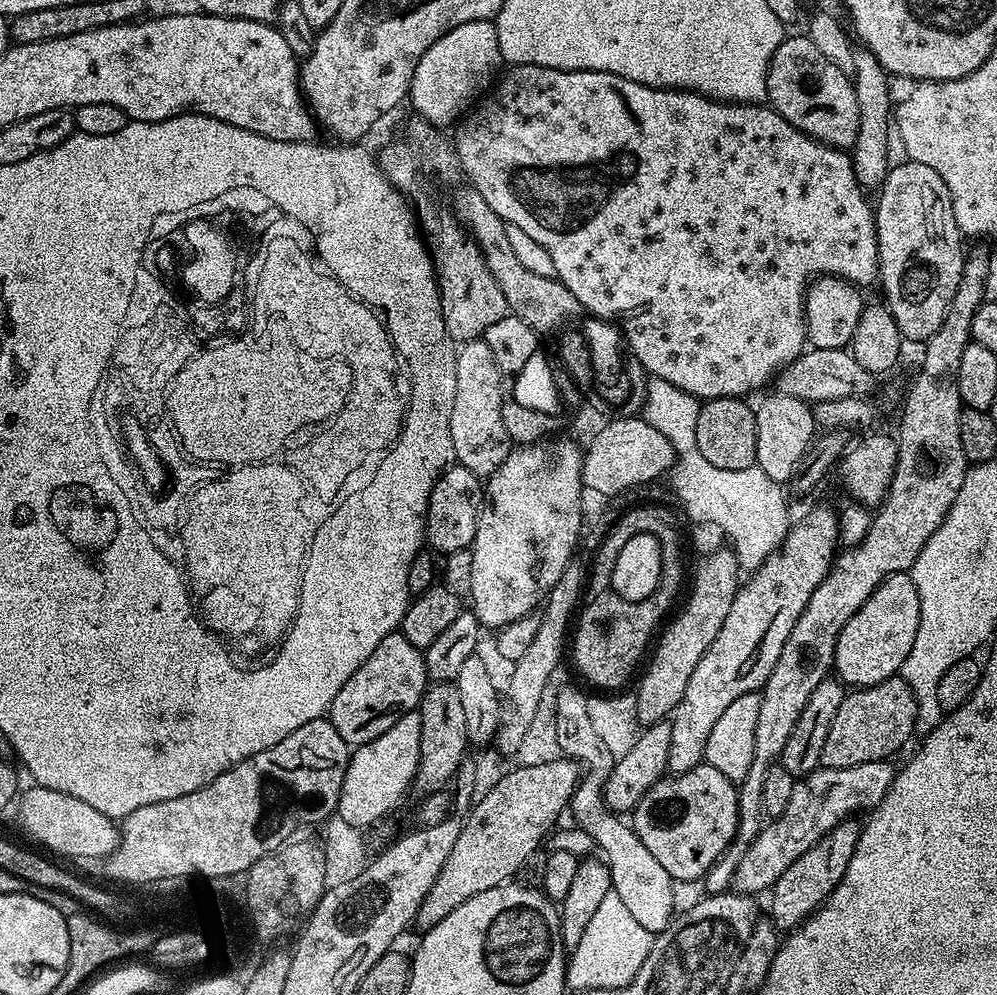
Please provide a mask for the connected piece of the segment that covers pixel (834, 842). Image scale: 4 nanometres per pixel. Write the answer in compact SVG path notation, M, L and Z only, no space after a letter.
M856 818L843 820L841 824L834 826L834 830L830 830L830 834L814 842L810 850L806 850L800 858L786 866L786 874L782 874L782 878L778 878L778 882L770 889L770 919L777 929L791 930L800 927L827 900L846 872L846 866L856 849L861 827L861 821L856 821Z

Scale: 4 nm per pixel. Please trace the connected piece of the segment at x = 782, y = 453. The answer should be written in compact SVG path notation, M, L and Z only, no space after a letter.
M779 394L771 395L766 397L761 404L755 405L756 425L758 426L756 467L763 470L768 477L774 478L774 482L783 485L795 476L801 460L812 447L812 441L818 429L808 401Z

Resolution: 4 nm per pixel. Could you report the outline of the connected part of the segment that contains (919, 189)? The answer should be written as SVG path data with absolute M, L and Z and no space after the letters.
M905 159L903 163L893 163L889 167L888 175L878 189L880 201L875 201L874 204L880 263L878 284L879 287L884 287L883 299L887 308L892 311L894 322L898 322L901 337L905 341L927 342L934 334L934 330L942 326L942 318L946 318L950 298L954 298L954 290L958 290L966 248L965 245L960 245L962 235L959 226L955 224L950 190L946 188L937 171L914 160Z

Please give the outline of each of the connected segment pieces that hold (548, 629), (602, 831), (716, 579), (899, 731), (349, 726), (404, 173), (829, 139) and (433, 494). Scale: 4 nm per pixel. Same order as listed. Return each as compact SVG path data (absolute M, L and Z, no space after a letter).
M576 562L568 564L560 581L550 589L542 604L542 626L538 626L538 635L534 637L533 644L521 656L515 657L513 664L516 665L512 668L508 689L504 688L502 692L500 727L494 739L494 747L496 746L500 752L519 753L523 740L528 732L531 732L533 724L538 719L538 713L541 711L539 710L540 699L543 698L544 691L548 688L548 679L555 674L556 667L560 664L560 655L563 652L565 655L566 641L570 636L570 625L581 603L580 591L584 588L584 572L578 564Z
M600 741L600 748L604 748L604 756L600 756L600 764L594 764L587 769L576 785L572 794L568 810L579 828L588 836L594 836L599 848L604 854L605 864L611 874L613 891L625 903L626 910L652 935L660 933L666 928L675 913L673 908L672 876L659 865L654 854L642 845L629 823L624 823L621 817L614 815L604 802L604 788L613 772L617 759L610 752L609 747Z
M721 546L707 553L702 560L704 561L696 568L696 577L692 580L692 589L688 592L684 609L667 621L668 629L666 624L659 633L660 641L658 636L655 641L656 649L655 644L651 649L652 661L649 662L640 685L634 689L637 718L641 725L657 724L659 720L671 717L678 702L682 702L682 694L686 694L686 682L690 682L694 666L698 666L702 654L710 650L710 642L718 638L718 630L722 630L722 622L726 622L726 614L730 614L730 606L734 606L738 587L738 565L731 547Z
M898 674L889 678L889 680L883 680L878 682L874 686L869 688L857 688L849 691L845 695L842 706L838 706L838 714L834 714L834 722L830 726L830 734L826 734L826 746L822 746L822 758L820 759L821 765L826 768L853 768L859 764L865 764L866 762L874 762L875 760L882 760L885 757L895 757L895 752L907 742L908 739L913 739L916 731L916 715L918 714L918 706L916 705L916 699L914 694L910 690L910 686L906 686L906 682Z
M391 632L378 642L378 650L374 650L374 654L350 674L346 686L334 694L334 702L326 713L327 719L350 746L365 744L370 738L378 738L378 734L386 734L402 714L417 711L429 683L423 651L415 648L403 632Z
M412 118L404 133L378 152L378 163L392 187L410 201L419 227L430 245L446 330L453 341L467 342L483 337L484 331L509 315L509 311L506 294L502 294L498 282L494 282L494 274L486 270L486 262L475 240L469 237L455 215L440 216L440 200L432 189L432 179L441 176L448 180L452 171L455 173L458 168L453 145L444 135L435 124Z
M806 34L789 35L774 50L766 86L770 107L811 140L841 150L851 150L856 145L860 115L851 75L828 61Z
M457 463L445 468L443 474L434 482L434 490L430 490L424 526L427 547L436 554L471 548L472 543L476 541L476 527L485 499L486 492L482 487L481 477L475 476Z

